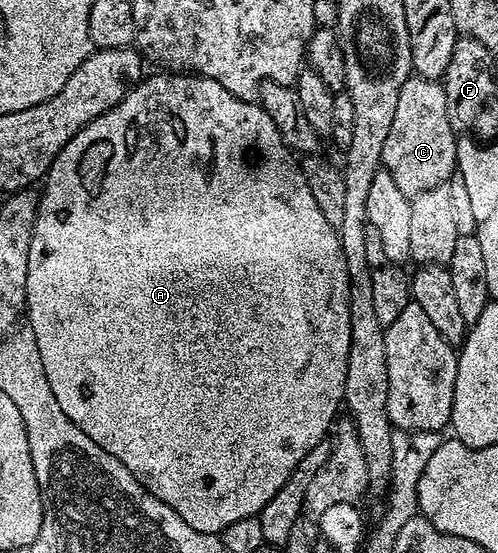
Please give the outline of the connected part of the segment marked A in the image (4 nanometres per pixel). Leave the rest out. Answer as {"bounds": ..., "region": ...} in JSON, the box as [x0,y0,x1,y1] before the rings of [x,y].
{"bounds":[24,72,350,536],"region":[[[156,72],[156,75],[154,75],[154,76],[153,76],[153,78],[148,78],[148,79],[147,79],[147,78],[148,78],[148,77],[145,77],[145,78],[144,78],[144,79],[143,79],[143,80],[141,80],[141,81],[139,81],[139,82],[137,82],[137,83],[136,83],[136,85],[135,85],[135,86],[133,86],[133,87],[132,87],[132,89],[131,89],[131,90],[129,90],[129,92],[128,92],[128,94],[127,94],[127,95],[126,95],[126,97],[125,97],[125,98],[123,98],[123,100],[121,100],[121,102],[119,102],[119,104],[118,104],[118,105],[117,105],[117,106],[115,106],[115,107],[114,107],[114,108],[110,108],[110,109],[109,109],[109,110],[108,110],[108,111],[107,111],[107,112],[106,112],[106,113],[105,113],[105,114],[103,114],[103,115],[102,115],[102,116],[98,116],[98,117],[97,117],[97,118],[95,118],[95,120],[94,120],[94,121],[92,121],[92,122],[91,122],[91,123],[90,123],[90,124],[86,124],[86,125],[85,125],[85,126],[84,126],[84,127],[82,127],[82,128],[81,128],[81,130],[80,130],[80,131],[78,131],[78,132],[77,132],[77,133],[76,133],[76,135],[75,135],[75,136],[74,136],[74,137],[72,137],[72,139],[70,139],[70,141],[68,141],[68,143],[66,143],[66,144],[65,144],[65,146],[64,146],[64,147],[63,147],[63,148],[62,148],[62,152],[58,152],[58,156],[57,156],[57,157],[56,157],[56,158],[55,158],[55,160],[54,160],[54,161],[52,161],[52,166],[51,166],[51,168],[49,168],[49,170],[48,170],[48,173],[47,173],[47,175],[46,175],[46,177],[45,177],[45,178],[44,178],[44,179],[43,179],[43,182],[42,182],[42,187],[43,187],[43,186],[44,186],[44,191],[43,191],[43,190],[42,190],[42,189],[41,189],[41,190],[40,190],[40,191],[39,191],[39,194],[38,194],[38,205],[37,205],[37,207],[36,207],[36,223],[35,223],[35,224],[34,224],[34,232],[33,232],[33,233],[32,233],[32,239],[31,239],[31,240],[30,240],[30,260],[29,260],[29,261],[28,261],[28,267],[27,267],[27,268],[26,268],[26,300],[25,300],[25,301],[24,301],[24,304],[25,304],[25,307],[26,307],[26,322],[27,322],[27,318],[28,318],[28,322],[29,322],[29,323],[28,323],[28,322],[27,322],[27,325],[28,325],[28,326],[29,326],[29,327],[30,327],[30,329],[31,329],[31,332],[32,332],[32,335],[33,335],[33,336],[34,336],[34,340],[35,340],[35,341],[36,341],[36,343],[37,343],[37,344],[38,344],[38,356],[42,356],[42,368],[46,368],[46,380],[50,380],[50,392],[54,392],[54,400],[58,400],[58,404],[59,404],[59,405],[61,405],[61,407],[62,407],[62,412],[66,412],[66,416],[70,416],[70,420],[71,420],[71,421],[72,421],[72,422],[73,422],[73,423],[74,423],[74,424],[78,424],[78,428],[82,428],[82,432],[86,432],[86,436],[90,436],[90,440],[94,440],[94,444],[98,444],[98,448],[102,448],[102,449],[103,449],[103,450],[105,450],[105,451],[106,451],[106,452],[110,452],[110,456],[114,456],[114,457],[115,457],[115,458],[117,458],[117,460],[118,460],[118,461],[119,461],[119,462],[121,462],[121,463],[122,463],[122,465],[124,465],[124,467],[125,467],[125,468],[126,468],[126,469],[128,469],[128,471],[130,471],[130,472],[131,472],[131,474],[133,474],[133,475],[134,475],[134,476],[135,476],[135,478],[136,478],[136,479],[138,479],[138,480],[139,480],[139,481],[140,481],[140,484],[141,484],[141,486],[143,486],[143,487],[144,487],[144,489],[145,489],[145,490],[148,490],[148,491],[150,491],[150,492],[151,492],[151,494],[153,494],[153,496],[154,496],[154,497],[155,497],[155,498],[157,498],[157,499],[158,499],[158,500],[162,500],[162,504],[166,504],[166,505],[167,505],[167,506],[169,506],[169,507],[170,507],[170,508],[174,508],[174,512],[178,512],[178,516],[182,516],[182,520],[186,520],[186,524],[190,524],[190,528],[194,528],[194,529],[195,529],[195,530],[197,530],[197,532],[206,532],[206,533],[207,533],[207,534],[215,534],[215,535],[217,535],[217,536],[219,536],[219,534],[221,534],[221,532],[223,532],[223,530],[225,530],[225,529],[226,529],[226,528],[228,528],[228,527],[229,527],[229,526],[230,526],[230,524],[234,524],[234,520],[242,520],[242,519],[243,519],[243,518],[255,518],[255,517],[257,517],[257,515],[259,515],[259,513],[260,513],[260,509],[261,509],[261,508],[263,508],[263,506],[265,506],[265,505],[266,505],[266,503],[267,503],[267,502],[268,502],[268,501],[269,501],[269,500],[270,500],[270,496],[274,496],[274,492],[278,492],[278,488],[282,488],[282,484],[286,484],[286,480],[287,480],[287,479],[288,479],[288,477],[289,477],[289,476],[290,476],[290,472],[294,472],[294,468],[298,468],[298,460],[302,460],[302,456],[306,456],[306,452],[310,452],[310,448],[314,448],[314,444],[318,444],[318,443],[319,443],[319,442],[322,442],[322,441],[325,441],[325,439],[327,439],[327,438],[328,438],[328,437],[329,437],[329,434],[330,434],[330,431],[331,431],[331,429],[332,429],[332,427],[333,427],[333,425],[334,425],[334,423],[335,423],[335,421],[336,421],[336,419],[337,419],[337,417],[338,417],[338,415],[339,415],[339,414],[340,414],[340,413],[341,413],[341,410],[342,410],[342,403],[343,403],[343,401],[344,401],[344,385],[345,385],[345,384],[346,384],[346,360],[347,360],[347,359],[348,359],[348,357],[349,357],[349,356],[350,356],[350,308],[349,308],[349,307],[348,307],[348,273],[347,273],[347,272],[346,272],[346,260],[345,260],[345,259],[344,259],[344,257],[343,257],[343,256],[342,256],[342,248],[341,248],[341,247],[340,247],[340,236],[339,236],[339,233],[338,233],[338,230],[337,230],[337,229],[336,229],[336,228],[334,228],[334,227],[332,227],[332,226],[331,226],[331,225],[330,225],[330,224],[328,224],[328,223],[327,223],[327,222],[326,222],[326,218],[325,218],[325,217],[324,217],[324,216],[323,216],[323,214],[322,214],[322,210],[321,210],[321,209],[319,209],[319,208],[318,208],[318,205],[317,205],[317,201],[315,201],[315,200],[314,200],[314,197],[313,197],[313,193],[311,193],[311,192],[310,192],[310,188],[308,188],[308,187],[307,187],[307,178],[306,178],[306,176],[305,176],[305,175],[304,175],[304,174],[303,174],[303,168],[302,168],[302,166],[301,166],[301,163],[300,163],[300,162],[299,162],[299,161],[298,161],[298,158],[297,158],[297,155],[296,155],[296,154],[295,154],[295,153],[294,153],[294,151],[292,151],[292,150],[291,150],[291,148],[290,148],[290,147],[288,147],[288,145],[287,145],[287,144],[286,144],[286,143],[285,143],[285,142],[284,142],[284,138],[283,138],[283,137],[282,137],[282,135],[280,135],[280,133],[279,133],[279,132],[278,132],[278,128],[277,128],[277,127],[276,127],[276,125],[275,125],[275,124],[274,124],[274,120],[270,120],[270,116],[269,116],[269,115],[268,115],[268,113],[266,113],[266,112],[265,112],[265,111],[264,111],[264,107],[263,107],[263,106],[261,106],[261,105],[259,105],[259,104],[257,104],[257,103],[256,103],[256,102],[255,102],[255,101],[252,101],[252,100],[249,100],[249,99],[246,99],[246,98],[239,98],[239,97],[238,97],[238,96],[234,96],[234,95],[233,95],[233,94],[231,94],[231,93],[230,93],[230,92],[226,92],[226,88],[222,88],[222,84],[218,84],[218,80],[214,80],[214,79],[213,79],[213,78],[201,78],[201,77],[200,77],[200,75],[199,75],[199,74],[189,74],[189,73],[187,73],[187,72]]]}

